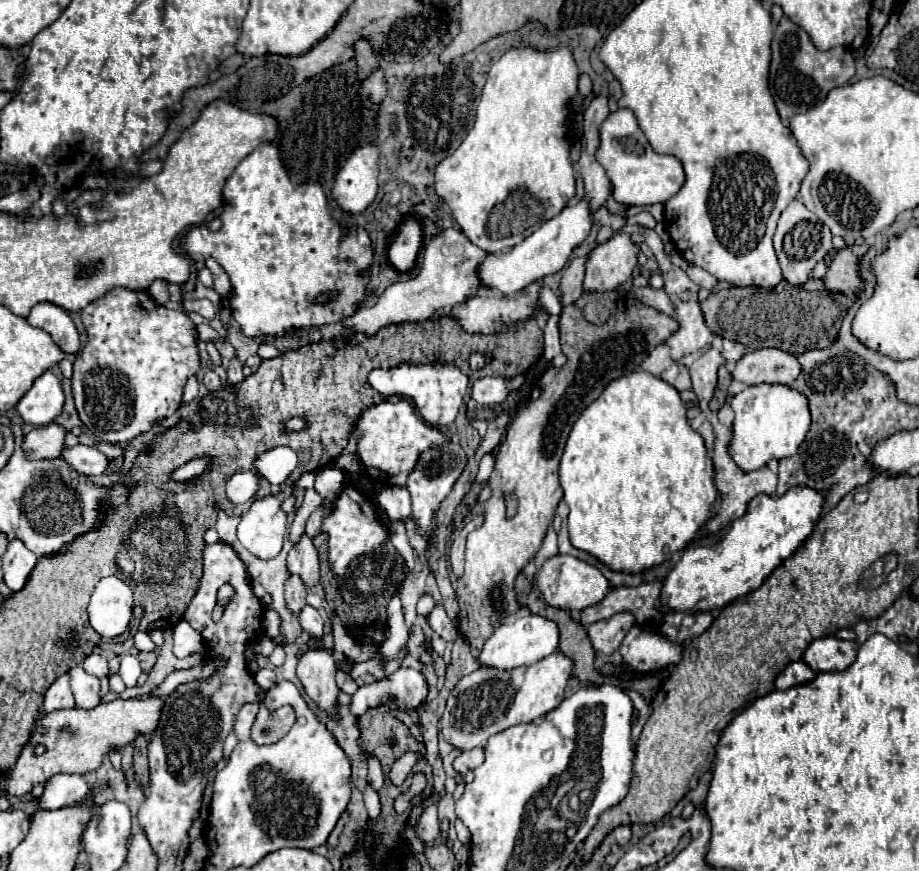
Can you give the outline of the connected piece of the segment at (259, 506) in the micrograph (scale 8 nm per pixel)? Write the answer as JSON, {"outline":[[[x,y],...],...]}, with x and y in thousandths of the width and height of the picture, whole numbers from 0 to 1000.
{"outline":[[[310,561],[304,568],[275,575],[273,584],[262,591],[258,619],[277,639],[297,642],[304,637],[312,600],[312,591],[306,587],[306,575],[314,568],[317,561]]]}

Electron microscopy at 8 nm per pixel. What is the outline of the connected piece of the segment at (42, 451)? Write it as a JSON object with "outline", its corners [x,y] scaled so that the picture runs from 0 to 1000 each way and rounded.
{"outline":[[[62,486],[40,490],[27,499],[25,515],[34,527],[60,527],[66,525],[71,515],[71,493]]]}

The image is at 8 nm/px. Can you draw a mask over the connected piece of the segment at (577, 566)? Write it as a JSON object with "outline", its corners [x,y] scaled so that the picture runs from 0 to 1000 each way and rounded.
{"outline":[[[604,637],[595,642],[582,660],[582,674],[595,695],[604,695],[613,701],[634,701],[643,695],[650,695],[663,681],[663,669],[654,656],[621,637]]]}

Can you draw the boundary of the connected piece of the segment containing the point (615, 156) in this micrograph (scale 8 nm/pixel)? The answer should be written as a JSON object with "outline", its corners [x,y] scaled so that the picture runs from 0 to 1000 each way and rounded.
{"outline":[[[671,125],[669,130],[663,130],[663,134],[654,141],[652,169],[647,180],[652,189],[656,189],[656,194],[661,196],[667,228],[678,235],[724,233],[741,217],[745,208],[743,192],[734,180],[711,176],[700,150],[693,146],[687,125]]]}

